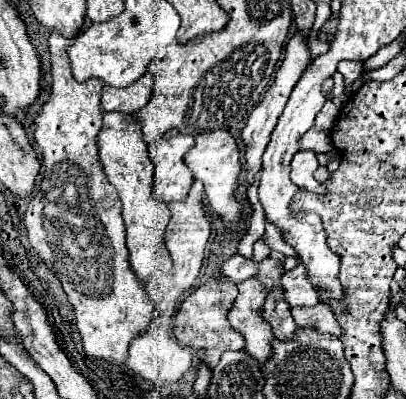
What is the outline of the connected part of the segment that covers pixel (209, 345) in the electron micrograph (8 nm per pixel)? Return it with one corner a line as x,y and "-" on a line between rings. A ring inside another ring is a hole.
213,277
199,289
195,289
183,301
183,305
175,317
175,337
185,347
191,347
193,351
197,351
201,355
199,359
209,369
215,369
215,365
219,363
219,359
225,351
243,351
245,349
243,335
239,331
235,331
227,319
227,313
233,307
235,297
237,297
237,285
231,279
219,281
219,277

